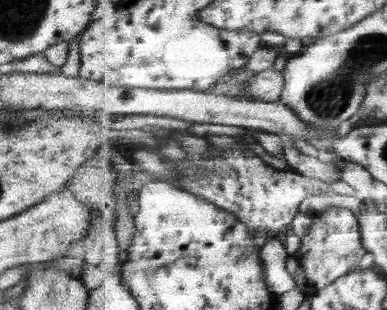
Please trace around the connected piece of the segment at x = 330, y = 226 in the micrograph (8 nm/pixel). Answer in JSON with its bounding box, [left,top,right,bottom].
[293,208,368,291]

